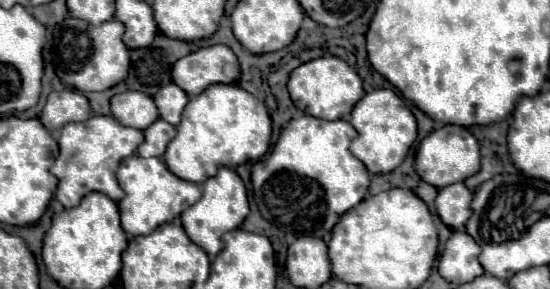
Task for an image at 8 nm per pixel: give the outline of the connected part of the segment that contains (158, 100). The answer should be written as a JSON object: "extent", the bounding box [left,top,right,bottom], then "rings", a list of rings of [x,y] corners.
{"extent":[154,83,188,125],"rings":[[[168,83],[154,95],[154,103],[164,121],[168,121],[170,125],[178,125],[182,117],[182,107],[186,107],[188,103],[188,95],[178,85]]]}

